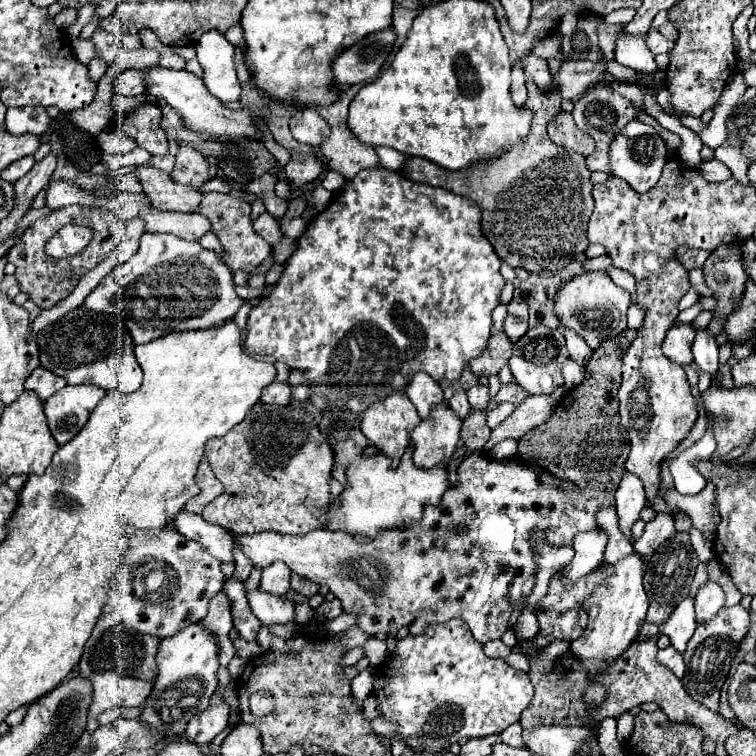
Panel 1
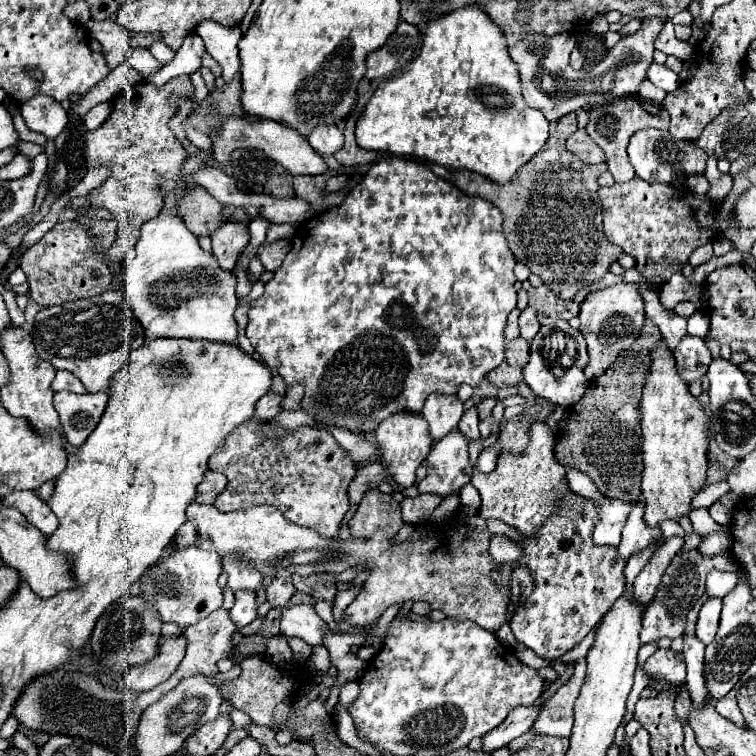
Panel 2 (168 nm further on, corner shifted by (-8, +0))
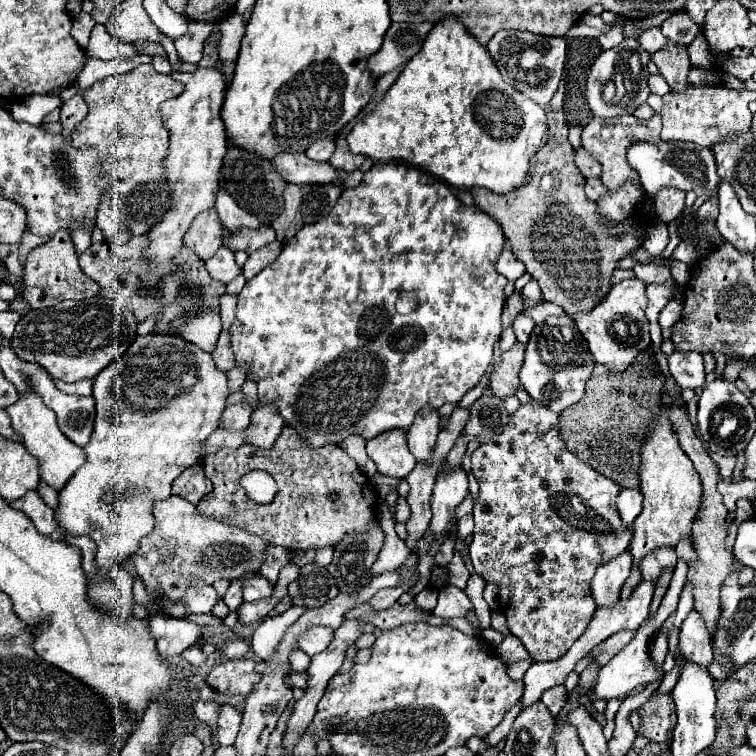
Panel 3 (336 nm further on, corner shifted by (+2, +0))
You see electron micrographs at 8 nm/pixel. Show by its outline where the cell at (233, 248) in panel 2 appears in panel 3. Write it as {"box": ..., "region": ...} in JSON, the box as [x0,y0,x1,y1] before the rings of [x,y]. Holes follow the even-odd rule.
{"box":[229,226,275,254],"region":[[[263,226],[259,230],[243,228],[243,230],[231,234],[229,246],[231,246],[231,250],[245,250],[247,254],[251,254],[251,252],[259,250],[261,246],[267,246],[273,240],[275,240],[275,230],[271,226]]]}

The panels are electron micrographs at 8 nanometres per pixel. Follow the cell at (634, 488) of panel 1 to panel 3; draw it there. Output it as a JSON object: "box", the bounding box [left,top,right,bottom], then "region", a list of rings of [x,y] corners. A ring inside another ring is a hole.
{"box":[591,550,631,608],"region":[[[629,550],[621,552],[617,558],[597,568],[595,576],[591,578],[591,596],[597,608],[613,606],[619,600],[619,590],[625,578],[629,576],[629,570],[631,570]]]}

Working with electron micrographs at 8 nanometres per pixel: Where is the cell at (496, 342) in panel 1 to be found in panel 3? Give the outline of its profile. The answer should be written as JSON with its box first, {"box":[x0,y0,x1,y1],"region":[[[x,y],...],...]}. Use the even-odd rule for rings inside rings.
{"box":[489,342,525,398],"region":[[[519,342],[511,350],[501,354],[501,362],[495,364],[489,380],[489,386],[495,396],[499,398],[513,396],[521,388],[519,370],[523,366],[523,356],[525,356],[525,346]]]}

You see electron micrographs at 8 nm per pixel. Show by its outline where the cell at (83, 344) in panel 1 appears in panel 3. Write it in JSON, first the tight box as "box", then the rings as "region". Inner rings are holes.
{"box":[11,296,137,382],"region":[[[101,296],[89,300],[63,300],[45,310],[27,312],[11,338],[11,348],[25,362],[43,366],[51,378],[77,382],[83,378],[95,378],[109,362],[119,358],[135,340],[137,322],[133,312],[115,300]]]}

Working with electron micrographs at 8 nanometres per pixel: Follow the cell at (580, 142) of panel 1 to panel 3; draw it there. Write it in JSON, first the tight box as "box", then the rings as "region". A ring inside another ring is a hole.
{"box":[575,148,601,178],"region":[[[585,148],[575,152],[575,164],[585,178],[599,178],[601,176],[601,164],[597,164],[597,160],[593,156],[589,156],[589,152],[585,152]]]}

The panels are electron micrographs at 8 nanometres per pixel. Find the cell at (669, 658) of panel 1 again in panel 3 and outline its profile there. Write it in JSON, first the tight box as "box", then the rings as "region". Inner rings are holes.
{"box":[589,562,687,700],"region":[[[679,562],[677,568],[675,568],[675,572],[673,572],[673,578],[671,578],[671,582],[669,582],[669,588],[667,588],[667,592],[665,592],[665,596],[663,596],[663,602],[661,602],[659,610],[635,632],[635,638],[633,638],[621,652],[617,652],[617,656],[613,656],[613,660],[609,660],[605,666],[599,668],[597,686],[595,686],[593,692],[589,694],[591,700],[597,700],[597,698],[601,698],[601,700],[613,700],[613,698],[623,700],[633,688],[645,686],[645,684],[657,680],[655,662],[653,662],[651,652],[649,652],[649,638],[661,628],[665,618],[677,608],[681,590],[683,590],[683,586],[685,586],[685,576],[687,576],[687,564]]]}

